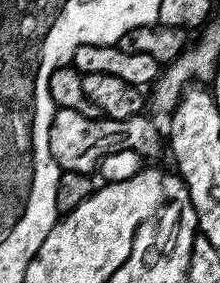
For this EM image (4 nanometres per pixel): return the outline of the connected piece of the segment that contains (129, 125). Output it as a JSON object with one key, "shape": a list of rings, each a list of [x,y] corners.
{"shape":[[[59,107],[55,110],[50,130],[50,148],[52,157],[63,171],[93,172],[106,155],[118,150],[136,150],[145,152],[160,138],[153,122],[145,114],[132,115],[128,119],[97,117],[89,119],[81,110]]]}

